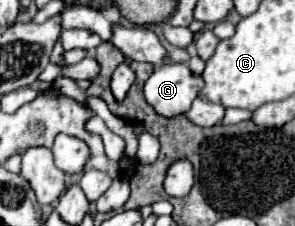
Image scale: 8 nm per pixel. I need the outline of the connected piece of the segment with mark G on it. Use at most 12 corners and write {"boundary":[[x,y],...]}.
{"boundary":[[165,63],[145,83],[163,117],[185,115],[205,81],[187,63]]}

